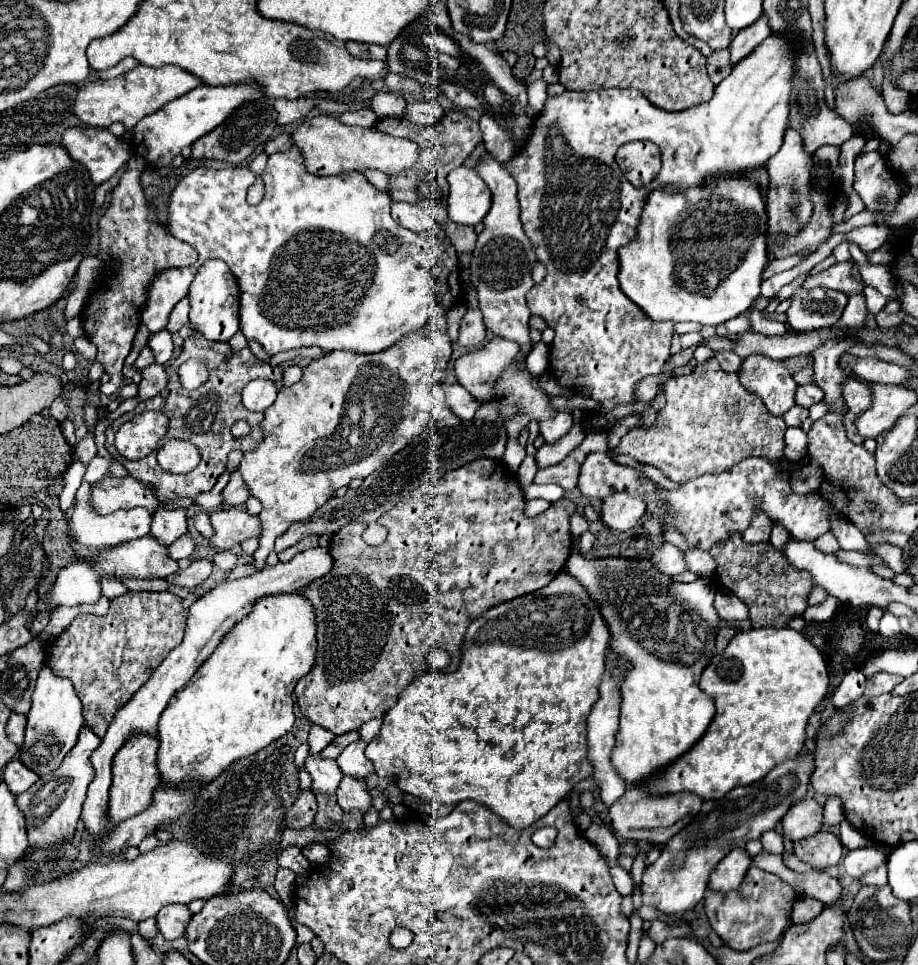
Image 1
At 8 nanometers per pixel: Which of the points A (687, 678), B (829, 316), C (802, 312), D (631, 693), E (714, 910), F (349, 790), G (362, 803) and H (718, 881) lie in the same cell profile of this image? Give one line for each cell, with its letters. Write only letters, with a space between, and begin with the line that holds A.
A D
B C
E
F G
H

